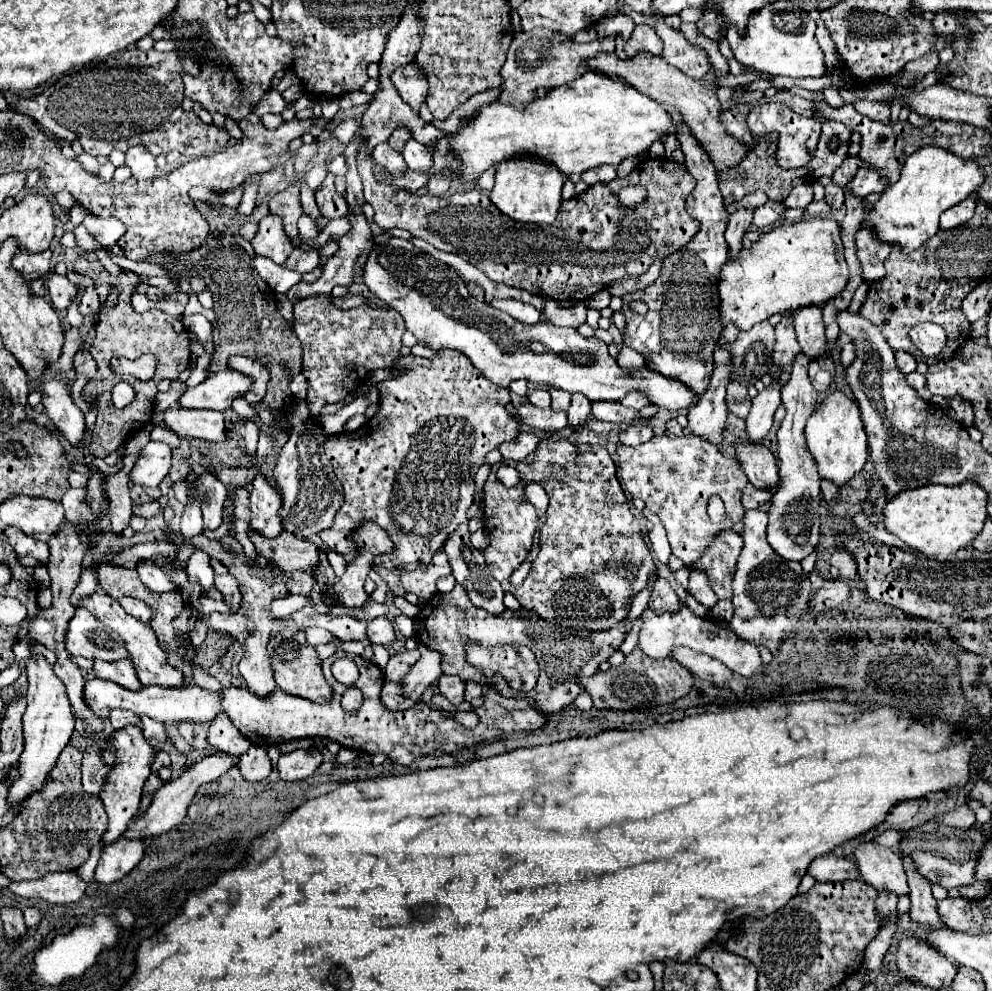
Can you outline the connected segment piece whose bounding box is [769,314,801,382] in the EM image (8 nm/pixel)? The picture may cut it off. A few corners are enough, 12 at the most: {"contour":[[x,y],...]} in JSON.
{"contour":[[785,314],[775,326],[773,368],[783,368],[787,382],[795,356],[801,352],[795,330]]}

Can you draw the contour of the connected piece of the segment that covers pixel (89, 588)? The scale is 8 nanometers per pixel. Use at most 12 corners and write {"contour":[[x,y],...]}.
{"contour":[[83,566],[81,580],[73,590],[73,602],[93,594],[97,586],[97,570]]}

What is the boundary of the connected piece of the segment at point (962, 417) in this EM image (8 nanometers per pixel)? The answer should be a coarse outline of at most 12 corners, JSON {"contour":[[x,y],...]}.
{"contour":[[949,398],[957,422],[969,428],[975,420],[971,404]]}

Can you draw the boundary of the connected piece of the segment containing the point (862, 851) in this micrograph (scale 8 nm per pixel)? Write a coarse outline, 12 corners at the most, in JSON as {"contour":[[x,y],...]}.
{"contour":[[863,840],[853,858],[877,890],[909,894],[903,862],[891,848]]}

